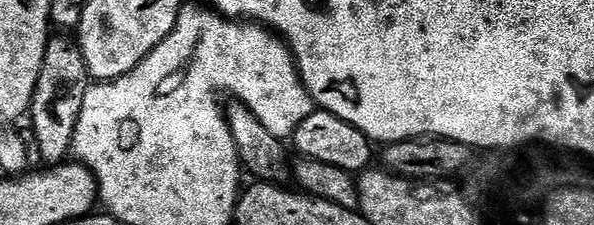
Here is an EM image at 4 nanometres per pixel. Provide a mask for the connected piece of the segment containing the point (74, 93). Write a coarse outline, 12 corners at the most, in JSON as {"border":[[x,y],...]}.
{"border":[[50,38],[29,121],[40,157],[72,152],[91,85],[81,48]]}

